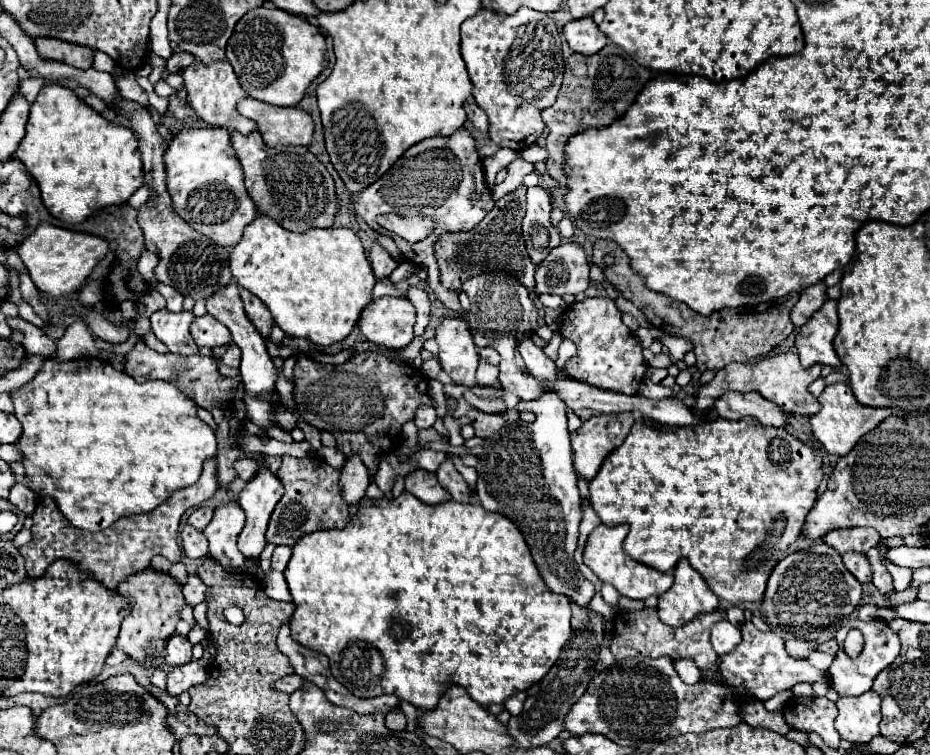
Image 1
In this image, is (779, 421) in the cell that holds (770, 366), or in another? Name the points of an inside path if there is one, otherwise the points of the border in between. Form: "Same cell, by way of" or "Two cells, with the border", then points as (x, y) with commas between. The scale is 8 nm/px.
Two cells, with the border (713, 408), (714, 400), (722, 397), (727, 391), (740, 391), (741, 393), (757, 391), (765, 399), (772, 401), (786, 412)

